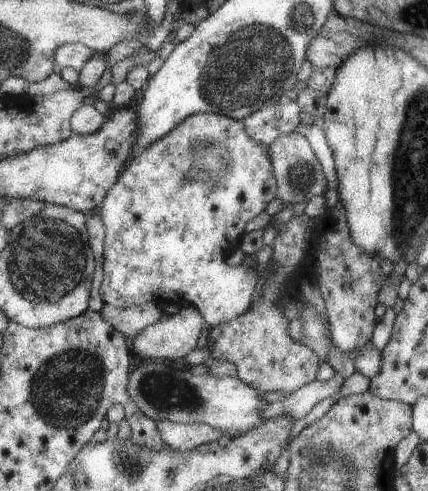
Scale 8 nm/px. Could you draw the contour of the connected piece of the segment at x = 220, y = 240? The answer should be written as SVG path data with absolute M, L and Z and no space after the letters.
M199 112L187 116L181 124L173 128L168 134L161 137L161 139L159 140L155 140L149 148L145 148L140 154L134 156L134 158L132 158L123 169L121 175L118 177L117 183L115 183L114 187L111 188L109 192L107 192L105 199L99 205L102 209L100 216L102 217L104 223L104 260L102 261L104 276L100 287L100 296L104 303L111 304L113 307L116 308L130 308L131 306L140 306L143 304L149 304L151 302L155 302L157 305L160 306L164 303L177 303L177 305L179 306L191 304L194 305L202 313L204 320L209 327L219 324L225 324L228 321L234 320L236 317L241 316L242 313L245 313L251 307L251 305L253 305L253 292L255 289L255 285L257 285L259 269L248 268L245 264L240 264L237 266L228 265L227 258L235 253L235 251L240 248L240 245L243 245L243 237L247 237L247 225L251 225L251 221L255 221L255 217L263 217L263 213L267 213L267 209L271 209L271 201L275 201L275 197L279 197L278 177L275 177L275 174L273 173L273 163L271 163L271 155L269 155L268 147L268 145L256 142L254 138L252 138L250 134L246 132L244 118L241 118L240 120L234 120L230 117L227 117L226 115Z

